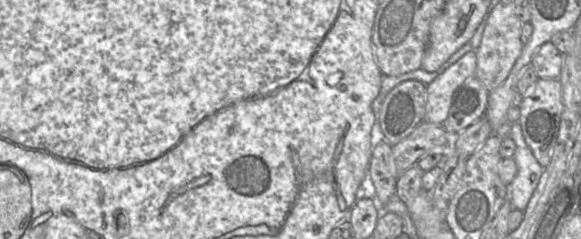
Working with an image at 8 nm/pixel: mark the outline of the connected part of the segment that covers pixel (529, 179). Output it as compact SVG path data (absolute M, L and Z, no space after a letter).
M519 122L510 123L510 137L515 144L516 176L510 184L511 205L524 211L536 189L544 168L538 163L525 142Z

